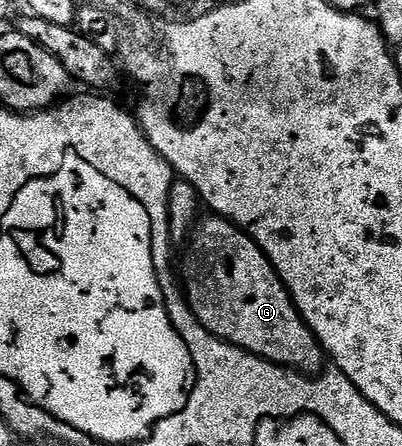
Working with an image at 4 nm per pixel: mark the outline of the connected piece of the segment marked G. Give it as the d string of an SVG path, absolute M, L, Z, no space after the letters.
M214 214L208 220L200 219L190 241L192 252L187 256L187 272L191 275L191 285L185 288L185 299L191 313L199 319L199 324L209 330L218 340L244 348L262 360L272 360L284 368L294 368L304 374L318 374L325 368L325 353L319 340L312 334L311 327L291 300L291 294L283 285L269 258L255 245L247 233L242 232L229 220Z

